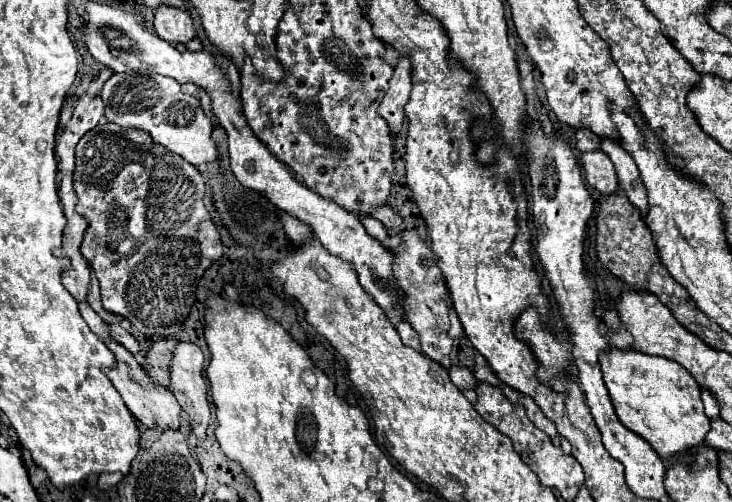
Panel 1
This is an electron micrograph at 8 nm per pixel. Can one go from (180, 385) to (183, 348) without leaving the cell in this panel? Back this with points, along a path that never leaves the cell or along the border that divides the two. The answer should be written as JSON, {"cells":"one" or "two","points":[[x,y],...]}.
{"cells":"one","points":[[178,372]]}

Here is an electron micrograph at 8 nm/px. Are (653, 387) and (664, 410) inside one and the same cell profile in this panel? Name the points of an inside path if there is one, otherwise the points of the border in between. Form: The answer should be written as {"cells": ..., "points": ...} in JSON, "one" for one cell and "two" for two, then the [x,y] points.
{"cells":"one","points":[[668,409]]}

